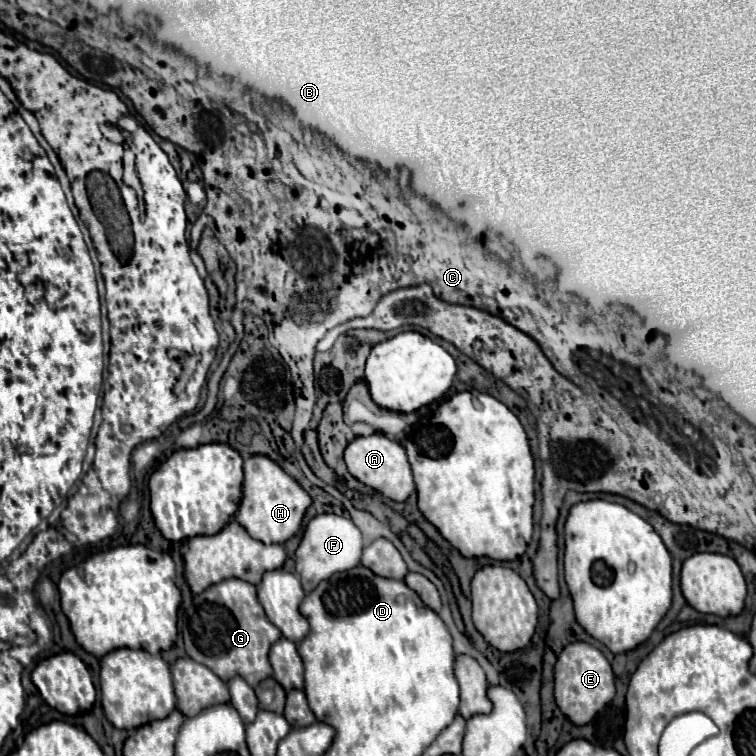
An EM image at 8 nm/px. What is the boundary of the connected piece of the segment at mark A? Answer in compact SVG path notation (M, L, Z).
M372 434L372 436L358 436L348 444L344 450L344 462L348 464L348 472L358 478L362 484L378 490L390 500L404 502L414 492L414 478L412 468L408 464L406 452L400 442L388 440L384 434Z

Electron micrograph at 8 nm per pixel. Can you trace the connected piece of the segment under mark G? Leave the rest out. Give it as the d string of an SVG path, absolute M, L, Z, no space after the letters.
M222 580L220 584L212 584L212 588L206 588L192 598L192 610L184 612L182 616L186 654L192 660L200 660L200 664L208 664L208 668L212 668L212 672L216 672L216 676L220 676L224 682L228 682L232 676L242 676L250 686L256 686L264 678L270 678L272 666L268 662L268 650L280 636L280 630L268 622L264 608L256 598L256 586L244 580Z

